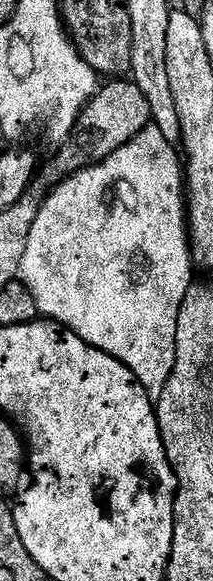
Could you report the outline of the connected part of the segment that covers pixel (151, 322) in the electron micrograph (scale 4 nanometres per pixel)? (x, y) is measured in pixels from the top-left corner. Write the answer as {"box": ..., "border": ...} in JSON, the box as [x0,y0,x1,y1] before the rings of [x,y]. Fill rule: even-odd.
{"box":[19,125,194,399],"border":[[[154,125],[144,128],[138,137],[134,137],[122,149],[115,151],[103,163],[83,168],[79,173],[71,176],[70,184],[60,185],[56,191],[45,198],[40,206],[38,217],[30,229],[30,241],[26,241],[26,253],[22,253],[22,265],[19,278],[28,286],[30,293],[34,293],[34,301],[38,301],[38,309],[45,320],[53,323],[61,323],[82,341],[86,341],[91,347],[105,351],[110,357],[121,359],[134,373],[134,377],[144,386],[144,392],[153,399],[162,397],[162,389],[166,389],[166,381],[170,381],[170,373],[174,369],[176,360],[176,338],[178,337],[178,309],[182,309],[182,301],[186,297],[186,289],[190,289],[194,282],[194,260],[192,248],[186,230],[186,179],[182,174],[182,159],[177,148],[162,135],[162,129]],[[120,199],[140,199],[129,207],[123,207]]]}

